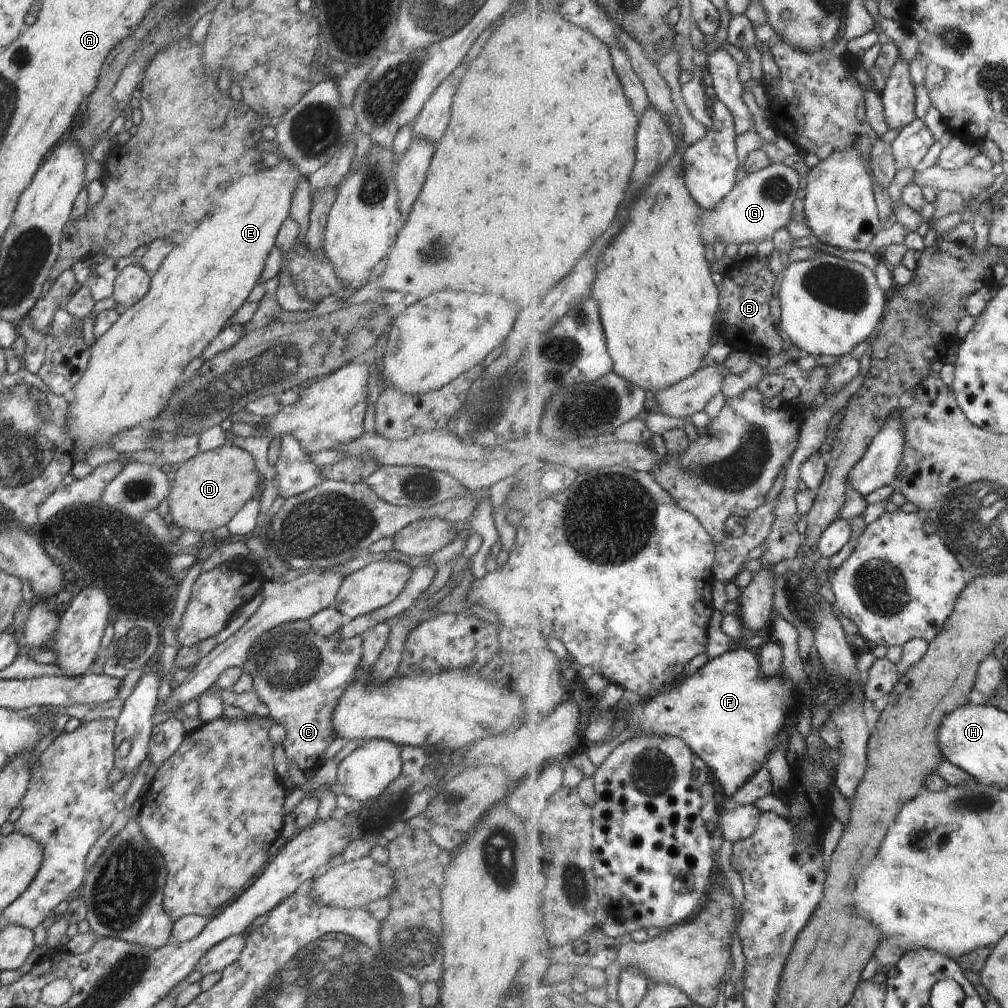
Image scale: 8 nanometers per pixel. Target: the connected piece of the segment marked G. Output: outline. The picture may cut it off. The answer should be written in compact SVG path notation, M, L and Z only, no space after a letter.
M773 162L768 168L748 173L716 210L704 209L706 244L723 240L726 244L762 244L772 240L780 230L788 229L794 218L794 206L805 186L803 176L792 166Z

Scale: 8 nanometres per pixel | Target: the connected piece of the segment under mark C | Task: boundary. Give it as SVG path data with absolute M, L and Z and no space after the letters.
M308 621L276 626L268 632L262 632L256 638L252 648L248 650L246 662L241 666L243 672L252 676L254 691L268 707L270 717L286 729L286 738L281 745L284 748L288 766L289 764L297 765L304 775L306 772L316 773L323 766L324 750L338 738L332 726L332 712L338 706L338 700L350 688L350 684L361 674L359 666L363 654L362 636L356 635L349 639L336 637L336 635L323 637L320 634L314 634Z

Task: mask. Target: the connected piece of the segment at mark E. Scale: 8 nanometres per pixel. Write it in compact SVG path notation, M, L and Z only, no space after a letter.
M282 156L274 168L264 168L252 176L236 178L216 202L214 212L200 222L184 244L173 247L162 261L160 268L151 276L146 296L120 315L108 332L96 338L86 370L72 386L71 395L67 398L66 436L72 440L70 454L74 464L86 462L86 452L90 452L90 448L100 444L110 446L112 438L122 430L154 420L166 410L168 400L178 390L184 368L193 359L202 356L204 348L228 325L234 312L246 302L257 285L268 253L275 246L278 230L289 216L294 190L304 178L298 174L298 168Z

